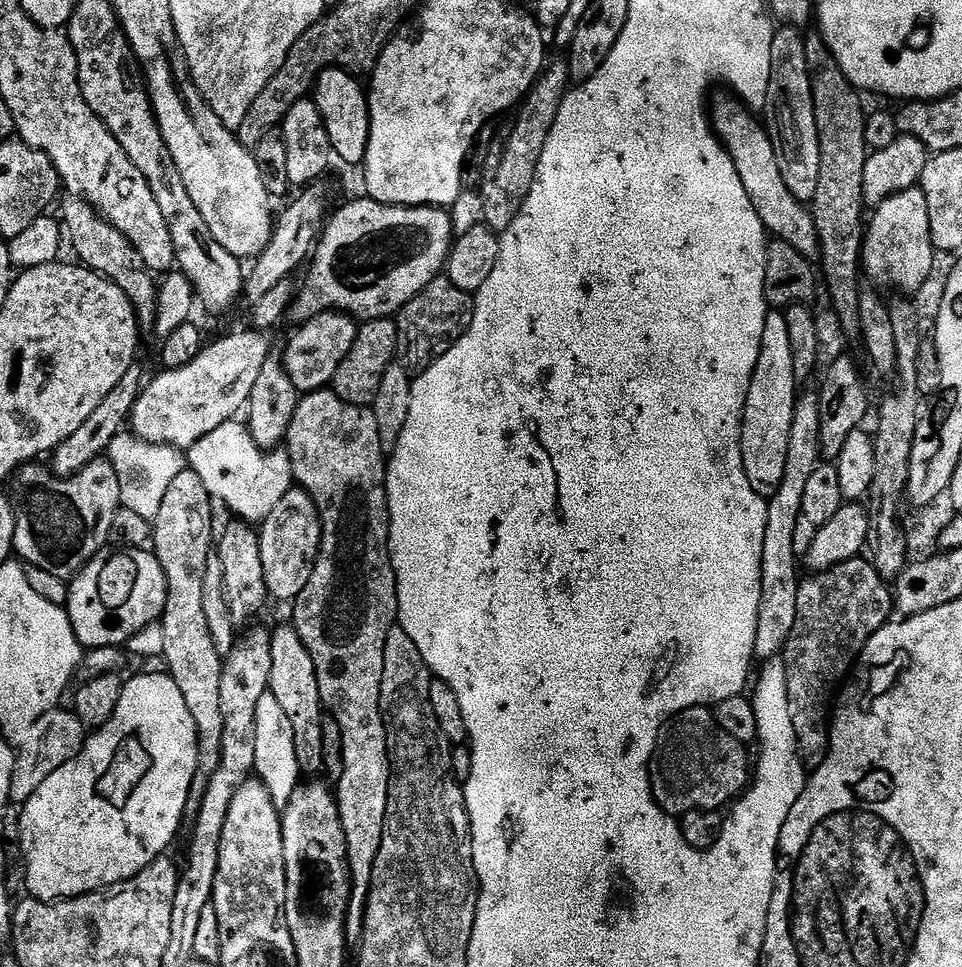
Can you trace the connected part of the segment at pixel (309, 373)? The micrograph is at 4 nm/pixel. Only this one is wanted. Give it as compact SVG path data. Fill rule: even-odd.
M335 310L320 312L303 321L284 348L282 371L297 393L307 394L331 385L332 376L356 341L358 324L353 317Z

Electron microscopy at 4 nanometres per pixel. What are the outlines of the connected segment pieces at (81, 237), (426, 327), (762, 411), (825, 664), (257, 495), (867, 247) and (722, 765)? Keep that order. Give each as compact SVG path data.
M68 198L64 209L58 213L58 219L67 247L69 244L76 251L75 259L83 267L91 268L93 272L99 272L115 282L128 295L137 317L141 321L151 321L156 315L158 284L140 261L138 250L134 250L132 243L113 224L109 224L95 209L89 207L86 201L79 198Z
M447 278L431 280L410 303L405 304L394 317L396 325L395 355L400 356L408 364L420 364L441 356L446 349L451 348L454 341L463 333L466 327L466 313L469 311L469 301L466 293L458 290Z
M780 310L769 311L766 326L760 343L760 357L756 360L756 369L752 372L752 380L748 383L748 392L744 396L744 414L740 417L740 453L744 463L744 473L750 486L758 495L771 497L773 492L782 486L782 478L786 474L786 454L790 426L794 420L794 410L798 399L798 381L793 368L792 351L790 350L789 335L786 331L784 313Z
M867 559L847 560L828 569L827 572L819 573L815 578L808 579L812 580L806 581L805 584L803 581L802 590L796 593L796 621L788 641L784 643L782 671L788 687L790 718L792 728L796 731L795 743L798 745L800 758L805 765L818 766L828 751L832 687L836 683L839 685L849 675L850 669L864 651L864 645L876 631L889 623L891 616L888 615L893 615L894 609L891 591L886 584L884 588L883 582L880 581L883 580L881 573L877 572L875 565Z
M231 420L204 435L187 451L189 469L198 474L213 499L220 501L245 523L260 524L294 486L293 466L285 449L263 450L248 433L247 425Z
M918 186L910 188L901 188L893 191L893 196L888 196L876 208L876 213L872 216L872 221L867 221L866 231L862 236L862 272L863 275L868 275L873 280L873 285L879 286L881 284L884 288L901 288L901 293L915 294L924 282L926 282L927 275L930 274L931 263L934 262L935 251L932 247L932 235L930 234L930 226L928 225L928 207L926 206L926 194Z
M707 707L677 712L656 733L650 783L652 798L669 816L683 818L687 812L710 812L731 805L749 787L750 760L745 745L725 736Z

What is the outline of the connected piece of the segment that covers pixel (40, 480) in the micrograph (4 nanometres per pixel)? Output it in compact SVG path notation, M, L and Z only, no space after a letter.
M25 464L10 480L10 499L16 513L14 552L25 565L68 578L87 560L95 561L100 544L106 543L108 536L110 540L114 513L122 507L122 489L111 466L89 466L80 479L54 476L40 464Z

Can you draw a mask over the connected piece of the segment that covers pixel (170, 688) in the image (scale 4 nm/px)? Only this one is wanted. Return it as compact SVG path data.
M167 671L152 672L149 676L136 676L125 683L122 694L118 698L116 709L105 724L99 725L96 732L84 741L84 749L76 755L66 766L54 770L38 790L19 809L20 813L20 852L26 877L26 888L37 900L55 902L70 900L74 896L86 896L93 892L107 890L114 884L123 884L125 880L132 880L143 868L149 868L152 863L161 859L164 852L172 844L180 823L186 817L188 795L192 789L192 779L196 776L196 765L200 762L200 737L196 730L196 723L186 706L186 698L182 698L182 690L178 690L178 682Z

